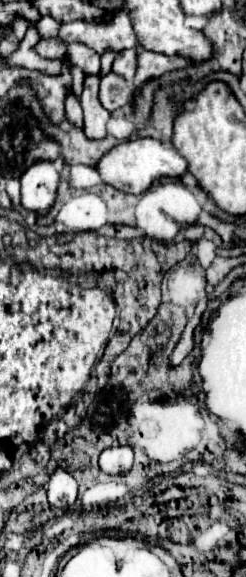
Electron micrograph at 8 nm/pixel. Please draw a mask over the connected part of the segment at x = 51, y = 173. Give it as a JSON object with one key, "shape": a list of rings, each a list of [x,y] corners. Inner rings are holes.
{"shape":[[[38,160],[20,176],[22,206],[36,214],[46,214],[54,200],[60,174],[50,160]]]}

